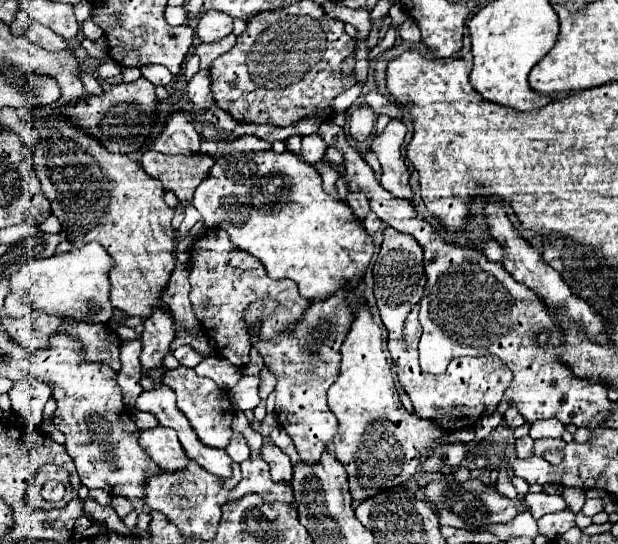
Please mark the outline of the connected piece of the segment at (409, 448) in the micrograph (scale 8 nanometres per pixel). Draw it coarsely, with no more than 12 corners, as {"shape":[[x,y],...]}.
{"shape":[[364,303],[328,389],[354,503],[448,433],[402,407]]}

